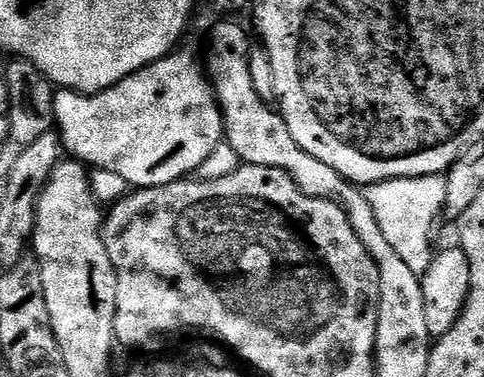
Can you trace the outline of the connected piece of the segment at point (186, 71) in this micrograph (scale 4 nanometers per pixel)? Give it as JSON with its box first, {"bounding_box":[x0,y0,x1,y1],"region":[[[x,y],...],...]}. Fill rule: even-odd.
{"bounding_box":[54,51,224,189],"region":[[[173,51],[168,56],[142,67],[134,75],[122,79],[114,87],[110,87],[101,93],[75,93],[72,89],[60,89],[54,99],[54,115],[56,116],[54,125],[60,135],[60,144],[66,150],[69,158],[75,159],[92,169],[105,169],[106,171],[118,171],[122,179],[130,187],[136,189],[149,189],[150,187],[162,187],[166,183],[183,181],[189,175],[195,174],[202,163],[210,156],[210,151],[218,147],[224,141],[224,117],[220,114],[220,104],[216,101],[216,93],[212,90],[212,82],[208,79],[205,66],[192,53],[179,53]]]}

